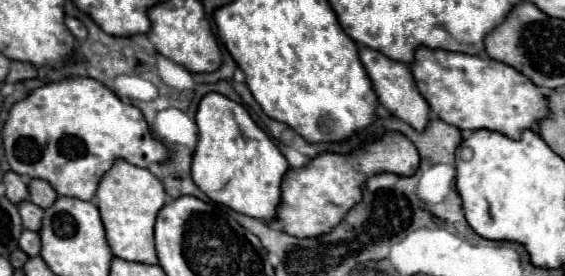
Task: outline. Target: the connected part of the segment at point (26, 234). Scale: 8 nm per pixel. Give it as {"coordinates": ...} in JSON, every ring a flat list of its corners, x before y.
{"coordinates":[[23,229,21,237,19,237,19,247,31,257,31,255,39,255,39,235,35,231]]}

